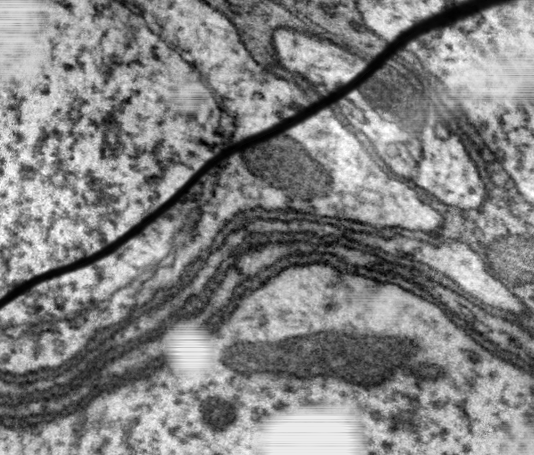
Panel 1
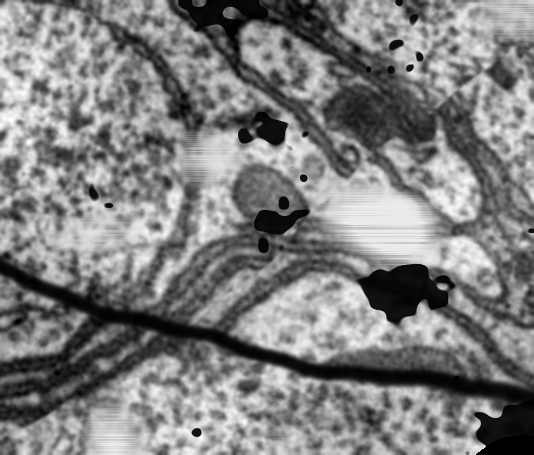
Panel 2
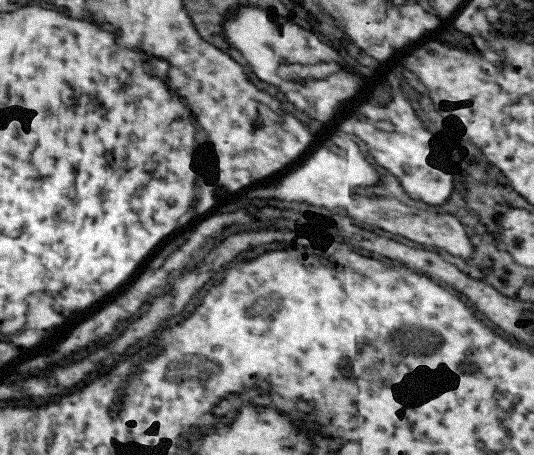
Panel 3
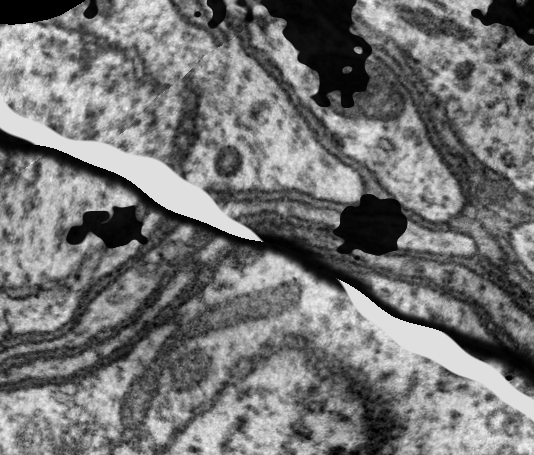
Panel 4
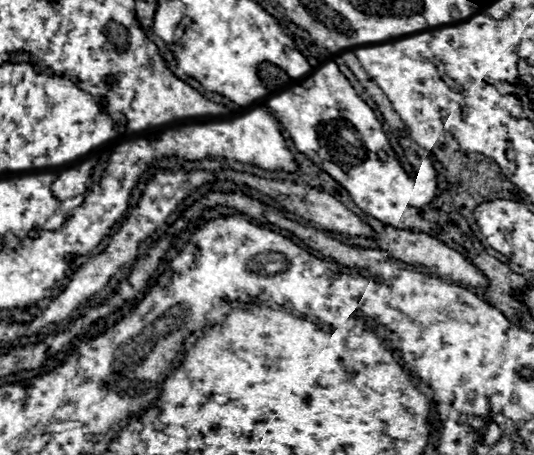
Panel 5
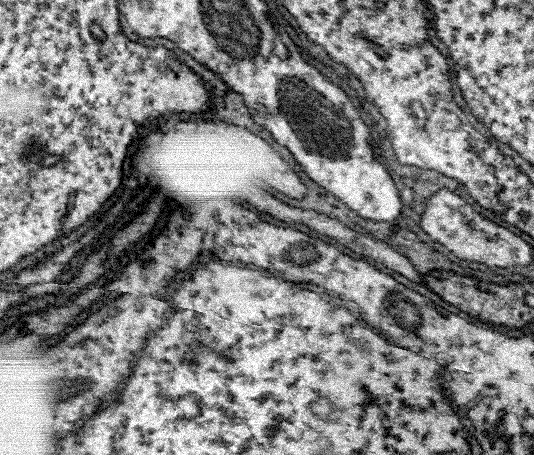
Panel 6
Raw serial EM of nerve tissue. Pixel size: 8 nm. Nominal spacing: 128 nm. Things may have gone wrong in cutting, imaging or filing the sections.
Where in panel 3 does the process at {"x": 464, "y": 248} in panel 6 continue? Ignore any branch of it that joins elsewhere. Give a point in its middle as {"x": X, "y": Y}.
{"x": 533, "y": 243}

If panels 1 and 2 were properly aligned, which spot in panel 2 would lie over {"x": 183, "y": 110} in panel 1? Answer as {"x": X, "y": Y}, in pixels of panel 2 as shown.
{"x": 162, "y": 116}

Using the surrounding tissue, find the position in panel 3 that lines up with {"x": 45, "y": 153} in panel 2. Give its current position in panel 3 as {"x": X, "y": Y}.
{"x": 74, "y": 159}

